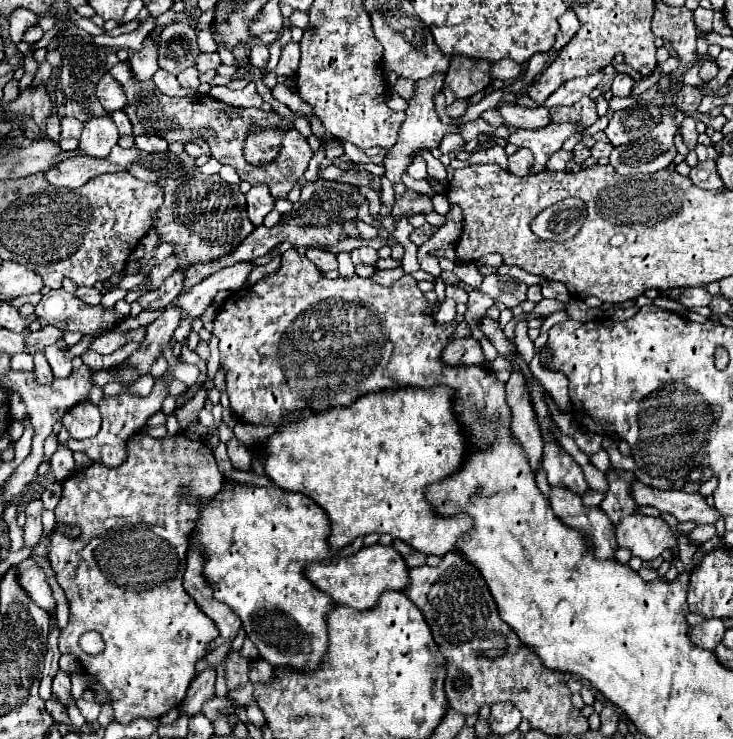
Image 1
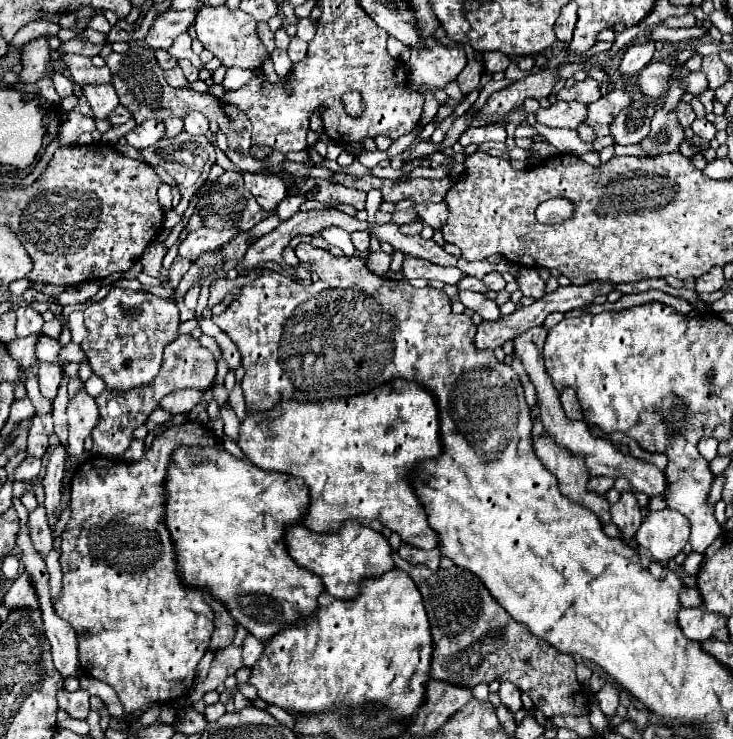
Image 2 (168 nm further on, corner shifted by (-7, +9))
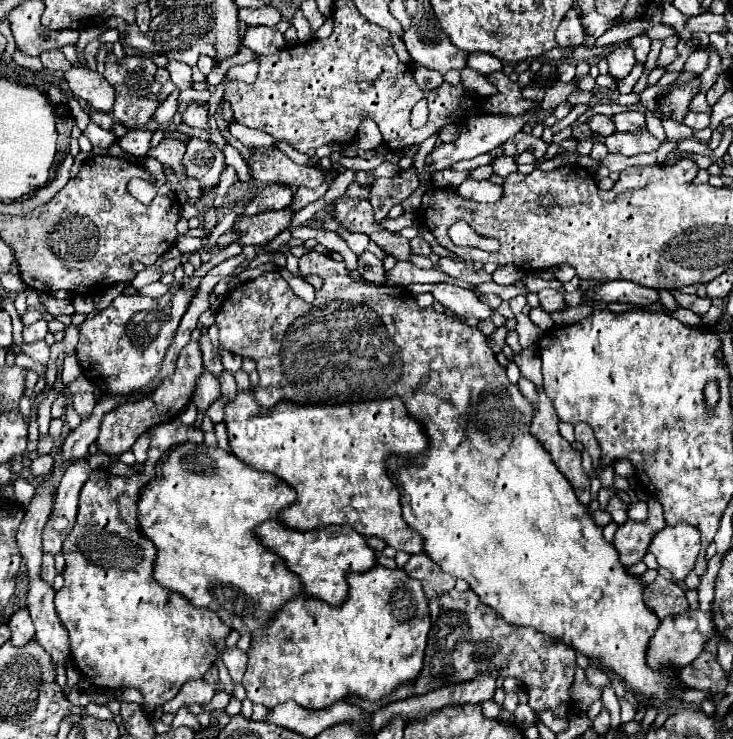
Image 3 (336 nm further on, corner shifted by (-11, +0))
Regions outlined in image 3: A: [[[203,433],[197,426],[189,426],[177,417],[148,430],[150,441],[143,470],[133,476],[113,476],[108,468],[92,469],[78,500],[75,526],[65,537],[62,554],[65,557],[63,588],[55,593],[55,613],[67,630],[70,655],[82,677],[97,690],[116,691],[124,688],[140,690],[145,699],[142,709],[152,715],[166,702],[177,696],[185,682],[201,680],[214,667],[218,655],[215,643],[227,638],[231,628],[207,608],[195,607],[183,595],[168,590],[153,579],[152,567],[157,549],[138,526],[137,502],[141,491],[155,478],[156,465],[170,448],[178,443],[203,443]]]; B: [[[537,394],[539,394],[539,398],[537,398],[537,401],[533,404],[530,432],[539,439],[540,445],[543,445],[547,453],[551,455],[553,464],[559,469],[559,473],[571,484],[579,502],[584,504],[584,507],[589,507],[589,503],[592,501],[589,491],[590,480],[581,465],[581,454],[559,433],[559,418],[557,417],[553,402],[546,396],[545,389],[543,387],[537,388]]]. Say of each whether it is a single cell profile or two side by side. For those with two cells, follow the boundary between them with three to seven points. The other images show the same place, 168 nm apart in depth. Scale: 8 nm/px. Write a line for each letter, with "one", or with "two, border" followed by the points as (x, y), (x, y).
A: one
B: one

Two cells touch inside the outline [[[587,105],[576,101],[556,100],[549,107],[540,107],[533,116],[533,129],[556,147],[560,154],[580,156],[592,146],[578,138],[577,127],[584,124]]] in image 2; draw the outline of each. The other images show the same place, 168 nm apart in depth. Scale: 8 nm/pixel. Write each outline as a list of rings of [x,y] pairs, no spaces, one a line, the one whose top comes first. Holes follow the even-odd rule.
[[[556,100],[549,107],[540,107],[532,119],[546,127],[576,130],[579,125],[584,124],[586,116],[587,105],[576,101]]]
[[[533,121],[531,124],[538,135],[546,137],[547,141],[560,151],[560,154],[573,154],[580,156],[582,153],[592,150],[592,146],[578,138],[577,130],[550,128],[536,121]]]

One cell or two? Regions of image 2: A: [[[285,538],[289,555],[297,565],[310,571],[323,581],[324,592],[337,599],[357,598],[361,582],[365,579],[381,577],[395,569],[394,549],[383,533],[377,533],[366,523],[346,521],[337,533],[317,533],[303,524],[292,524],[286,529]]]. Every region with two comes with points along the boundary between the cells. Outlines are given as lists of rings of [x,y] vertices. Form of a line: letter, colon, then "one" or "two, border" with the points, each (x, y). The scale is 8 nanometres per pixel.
A: one

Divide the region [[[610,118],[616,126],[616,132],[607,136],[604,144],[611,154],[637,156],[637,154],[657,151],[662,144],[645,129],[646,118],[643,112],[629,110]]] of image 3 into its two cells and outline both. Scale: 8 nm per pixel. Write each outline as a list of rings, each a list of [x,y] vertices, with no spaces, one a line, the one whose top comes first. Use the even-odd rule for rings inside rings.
[[[629,110],[611,116],[612,122],[616,126],[616,131],[638,134],[646,127],[646,118],[643,112],[637,110]]]
[[[644,129],[638,134],[630,134],[616,131],[605,138],[605,146],[611,154],[623,156],[637,156],[637,154],[657,151],[662,144],[648,130]]]

